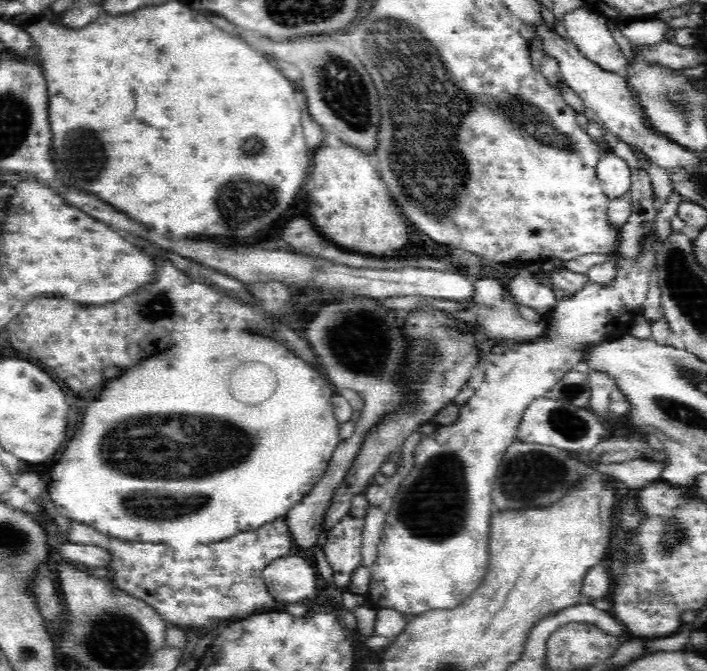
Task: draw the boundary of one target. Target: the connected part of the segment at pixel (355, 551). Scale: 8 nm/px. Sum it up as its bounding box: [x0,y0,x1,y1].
[322,518,366,597]

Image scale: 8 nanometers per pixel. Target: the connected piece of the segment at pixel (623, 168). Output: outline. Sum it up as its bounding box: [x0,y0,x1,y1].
[595,151,631,200]

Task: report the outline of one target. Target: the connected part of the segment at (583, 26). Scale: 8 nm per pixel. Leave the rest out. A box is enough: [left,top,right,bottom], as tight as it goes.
[562,6,627,76]

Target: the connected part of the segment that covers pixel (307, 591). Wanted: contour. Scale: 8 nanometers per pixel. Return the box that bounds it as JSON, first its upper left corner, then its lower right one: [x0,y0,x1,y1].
[262,554,317,602]

